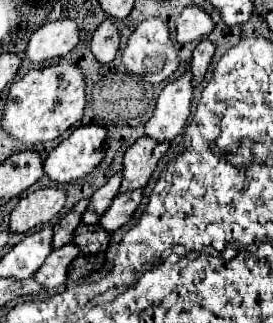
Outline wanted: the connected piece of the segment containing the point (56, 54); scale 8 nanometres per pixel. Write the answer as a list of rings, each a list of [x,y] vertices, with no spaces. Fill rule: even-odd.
[[[73,20],[47,22],[41,26],[29,40],[25,56],[33,64],[41,64],[45,60],[67,56],[79,42],[79,30]]]

